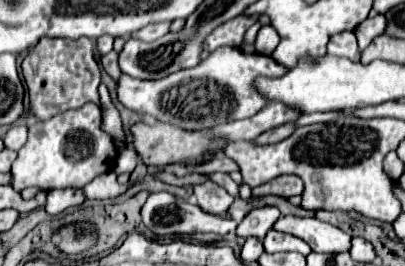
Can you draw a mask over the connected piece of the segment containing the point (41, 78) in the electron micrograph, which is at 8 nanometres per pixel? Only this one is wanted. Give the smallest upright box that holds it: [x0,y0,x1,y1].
[22,38,101,120]

